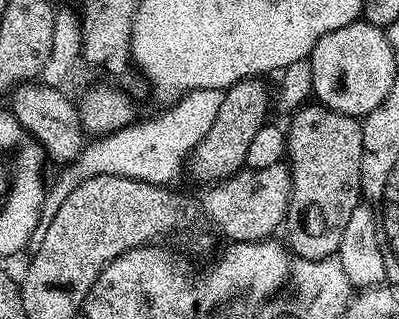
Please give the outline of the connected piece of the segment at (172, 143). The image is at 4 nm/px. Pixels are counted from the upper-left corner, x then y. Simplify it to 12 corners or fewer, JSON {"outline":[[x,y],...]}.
{"outline":[[224,90],[105,133],[47,186],[35,240],[94,175],[167,186],[214,124]]}

